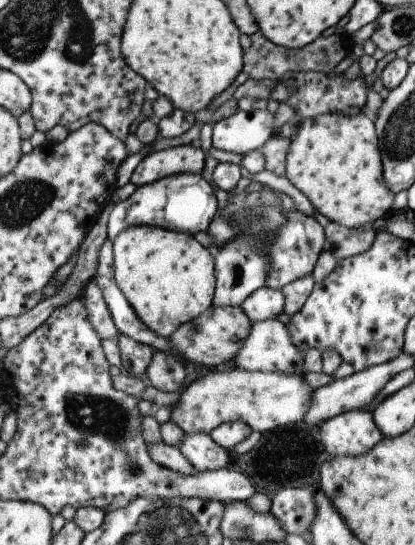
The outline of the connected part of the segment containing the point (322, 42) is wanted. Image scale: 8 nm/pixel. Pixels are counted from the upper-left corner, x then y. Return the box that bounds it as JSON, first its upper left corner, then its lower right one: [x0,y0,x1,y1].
[242,31,348,82]

